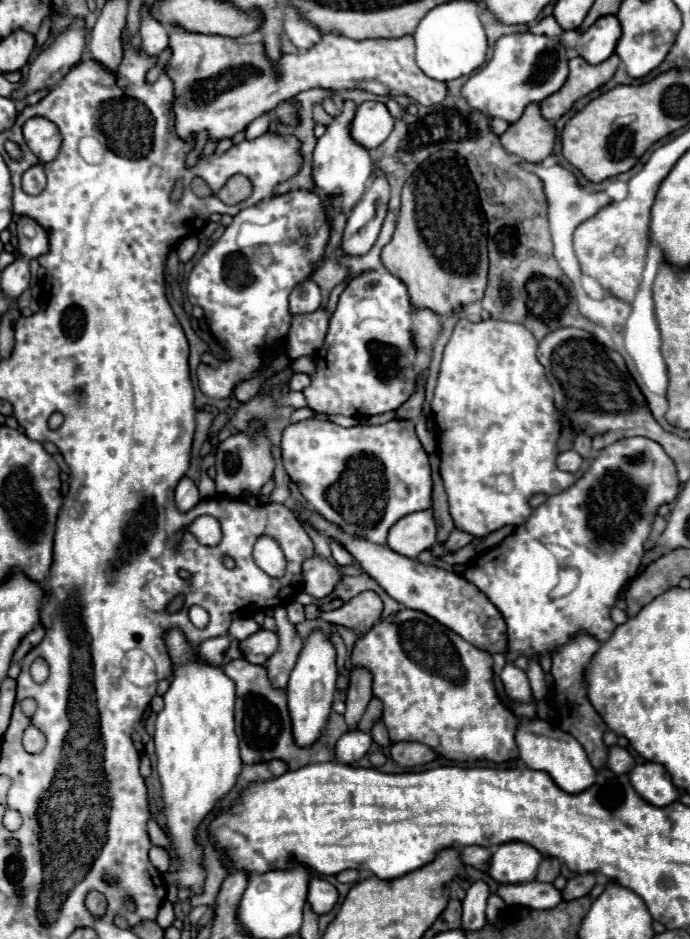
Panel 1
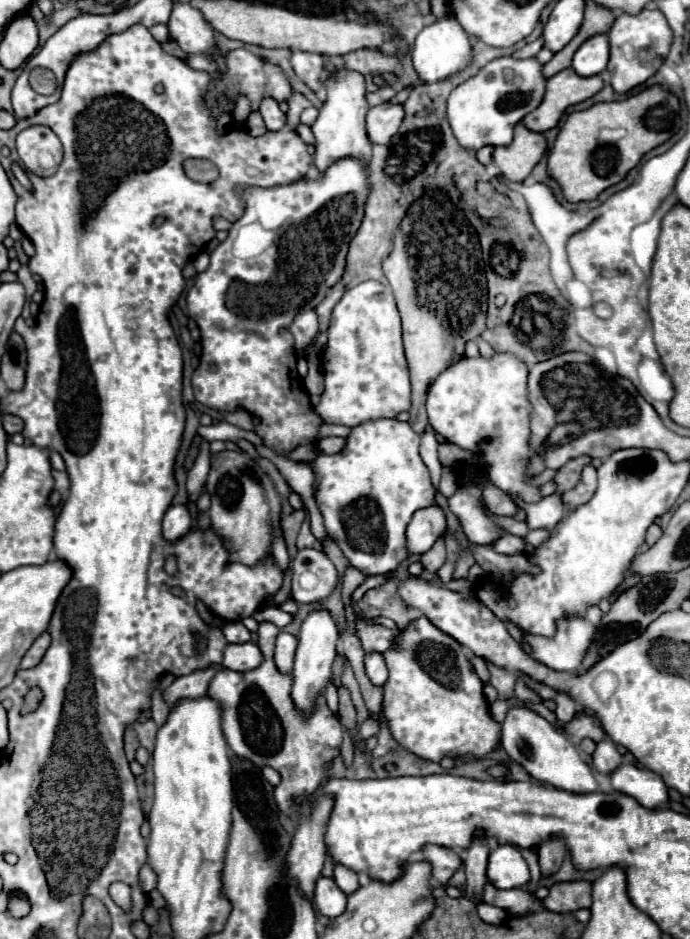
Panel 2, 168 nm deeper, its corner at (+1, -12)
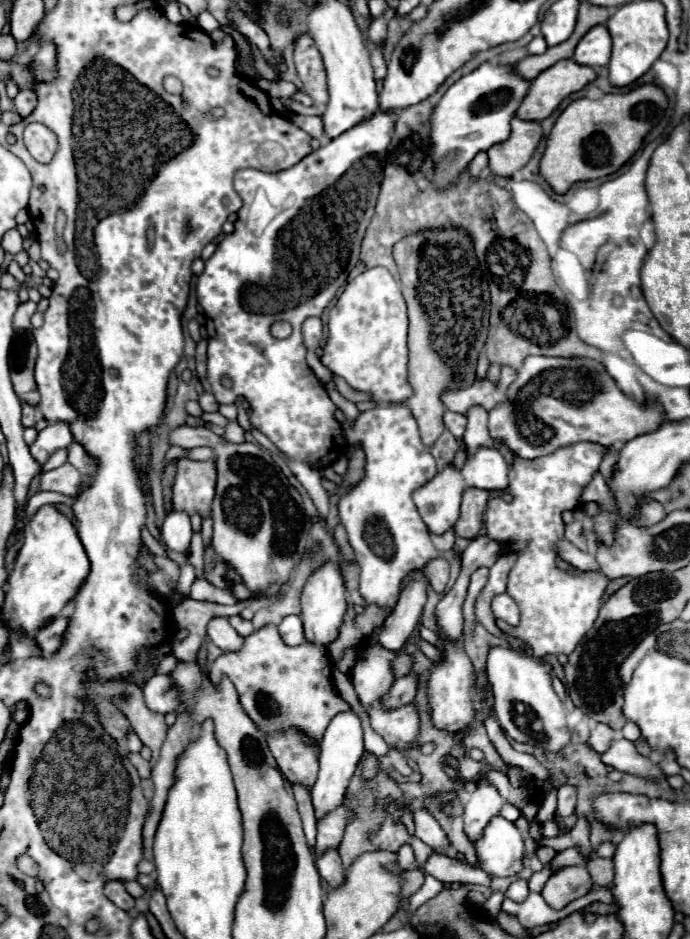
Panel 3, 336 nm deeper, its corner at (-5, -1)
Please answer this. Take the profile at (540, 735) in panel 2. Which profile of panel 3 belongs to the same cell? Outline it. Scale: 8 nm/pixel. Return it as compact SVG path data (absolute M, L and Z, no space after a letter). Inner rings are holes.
M492 647L486 657L486 673L494 701L494 713L506 737L520 743L534 743L544 751L560 751L570 741L564 721L564 705L552 687L552 665L526 655L524 649Z

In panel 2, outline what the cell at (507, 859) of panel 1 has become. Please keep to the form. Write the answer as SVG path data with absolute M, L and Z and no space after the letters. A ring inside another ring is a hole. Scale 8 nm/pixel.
M494 846L488 858L488 880L500 890L520 888L530 882L530 870L516 846Z

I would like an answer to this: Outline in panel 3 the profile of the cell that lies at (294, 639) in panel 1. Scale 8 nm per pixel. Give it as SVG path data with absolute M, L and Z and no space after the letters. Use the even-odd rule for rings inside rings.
M288 615L282 619L282 623L278 625L278 631L284 639L286 645L300 645L306 641L304 637L304 627L302 627L302 619L298 615Z

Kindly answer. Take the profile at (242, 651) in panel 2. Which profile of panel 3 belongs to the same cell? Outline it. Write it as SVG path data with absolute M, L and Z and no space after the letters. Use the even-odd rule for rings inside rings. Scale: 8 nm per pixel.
M214 617L214 619L210 619L206 635L222 651L238 651L242 647L242 643L244 643L244 639L232 629L232 625L228 623L226 617Z

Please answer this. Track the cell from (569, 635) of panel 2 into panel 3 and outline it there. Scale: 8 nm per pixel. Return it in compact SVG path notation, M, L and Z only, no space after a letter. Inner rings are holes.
M580 441L576 445L566 445L564 449L556 449L556 453L550 453L548 457L536 457L532 461L524 461L522 457L514 455L508 471L508 479L510 479L508 491L512 495L512 501L490 499L486 505L486 535L498 541L500 545L506 545L506 551L516 555L516 563L508 573L508 593L514 597L514 601L520 607L520 625L510 627L502 623L500 629L518 637L524 645L528 645L534 657L560 655L560 653L570 655L598 617L600 599L608 585L608 577L604 577L600 571L582 571L578 575L564 571L556 565L556 559L560 557L558 543L564 539L562 511L580 507L580 495L596 475L602 457L608 451L610 447L596 445L590 441Z

